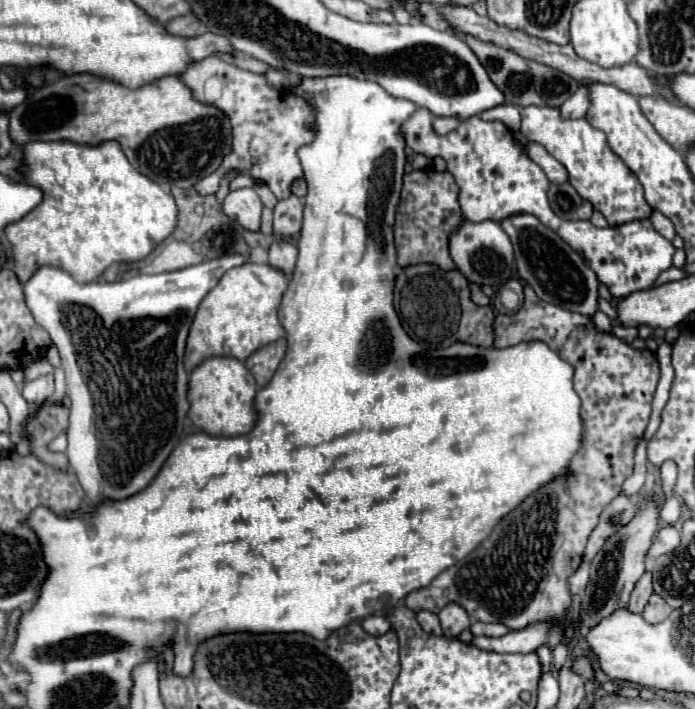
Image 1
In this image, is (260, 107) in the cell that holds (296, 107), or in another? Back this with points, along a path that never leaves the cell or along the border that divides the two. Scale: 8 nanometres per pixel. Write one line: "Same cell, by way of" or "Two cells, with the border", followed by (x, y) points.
Same cell, by way of (280, 107)

